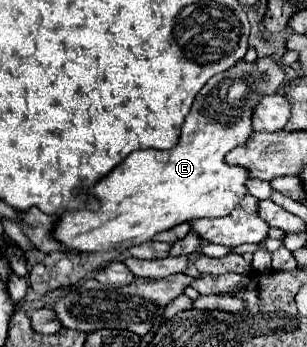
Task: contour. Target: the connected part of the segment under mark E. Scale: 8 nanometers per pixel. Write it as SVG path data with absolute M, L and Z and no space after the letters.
M263 58L255 60L253 64L247 62L237 62L233 68L227 72L221 72L213 76L203 90L197 94L191 112L185 118L185 124L179 134L177 146L169 150L137 150L129 154L119 166L115 166L103 180L99 180L95 186L87 188L85 192L89 196L95 196L99 200L99 208L81 208L81 210L67 210L57 218L57 224L51 232L51 236L71 248L75 254L93 254L93 252L107 252L107 250L117 250L123 252L135 244L149 242L155 234L169 230L177 224L189 222L193 218L219 218L227 216L235 204L247 194L245 182L247 182L247 170L239 166L229 166L225 164L225 154L239 146L245 144L245 140L251 134L251 108L255 106L255 100L259 96L279 92L285 84L285 74L275 58Z

